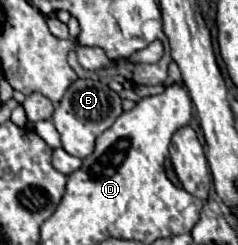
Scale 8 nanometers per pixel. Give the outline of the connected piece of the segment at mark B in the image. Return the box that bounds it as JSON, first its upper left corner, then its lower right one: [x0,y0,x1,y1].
[53,80,121,158]

